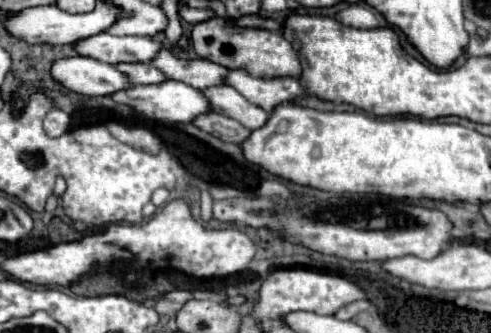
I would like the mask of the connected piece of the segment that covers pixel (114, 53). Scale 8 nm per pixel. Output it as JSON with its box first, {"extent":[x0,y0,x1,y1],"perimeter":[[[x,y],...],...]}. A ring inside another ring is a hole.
{"extent":[73,34,163,64],"perimeter":[[[95,34],[95,38],[83,38],[83,42],[73,42],[77,54],[101,60],[105,64],[117,62],[149,62],[153,60],[163,44],[153,38],[143,36],[111,36]]]}

